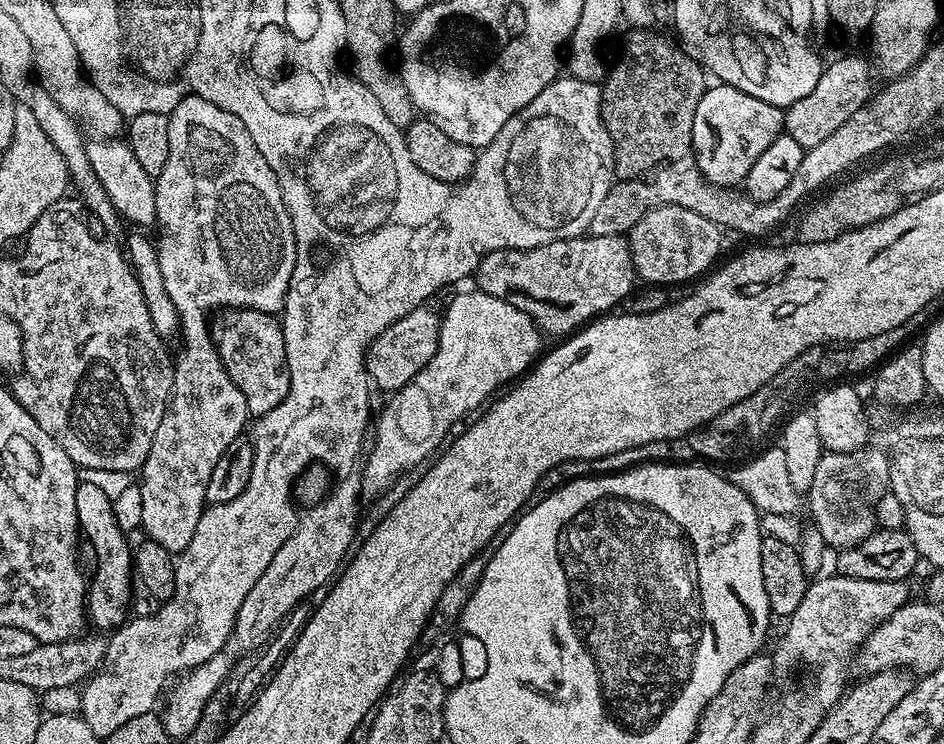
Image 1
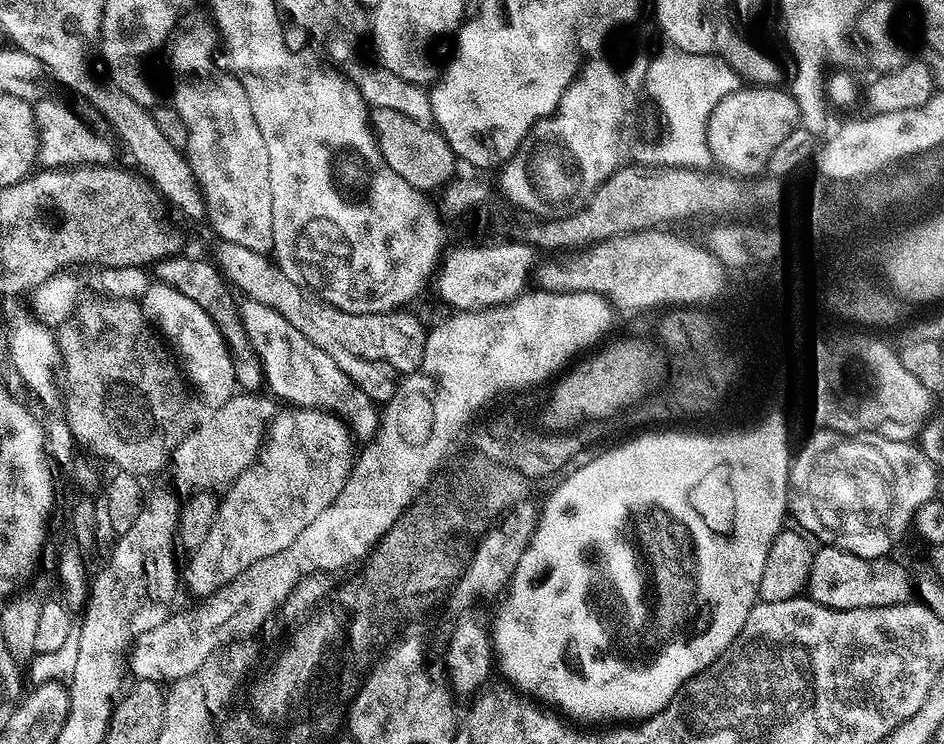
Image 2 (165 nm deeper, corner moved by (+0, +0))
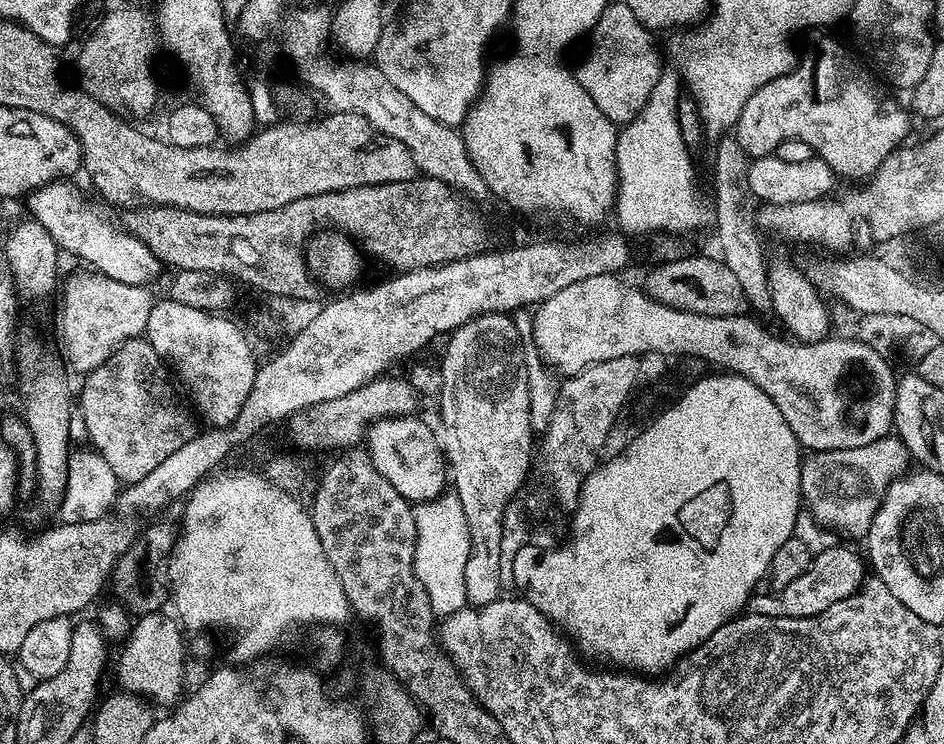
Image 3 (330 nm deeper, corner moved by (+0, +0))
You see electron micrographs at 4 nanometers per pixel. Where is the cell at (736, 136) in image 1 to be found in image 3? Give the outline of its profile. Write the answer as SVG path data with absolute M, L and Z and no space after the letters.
M824 36L812 44L812 56L804 56L796 69L785 71L783 76L765 80L764 85L742 106L740 117L734 125L734 133L742 150L749 157L771 156L782 142L801 140L812 148L819 159L826 161L833 173L845 176L852 182L864 182L882 166L895 148L901 147L908 136L908 116L876 85L863 63L848 57L848 52L832 36Z

